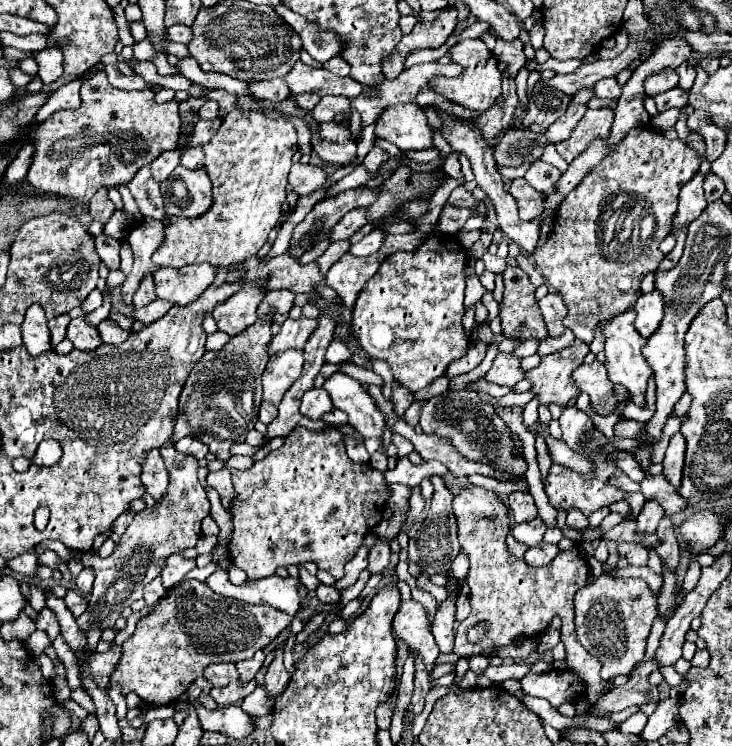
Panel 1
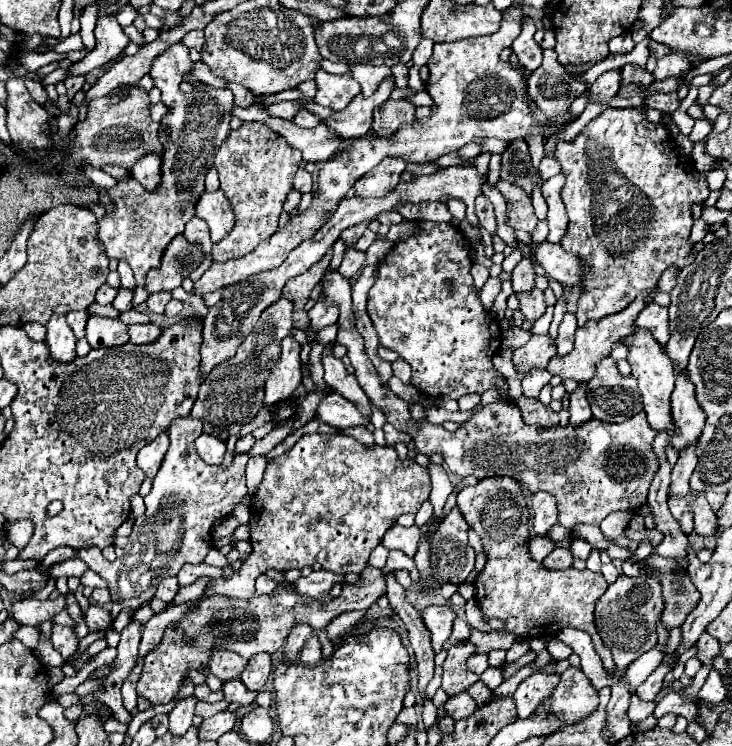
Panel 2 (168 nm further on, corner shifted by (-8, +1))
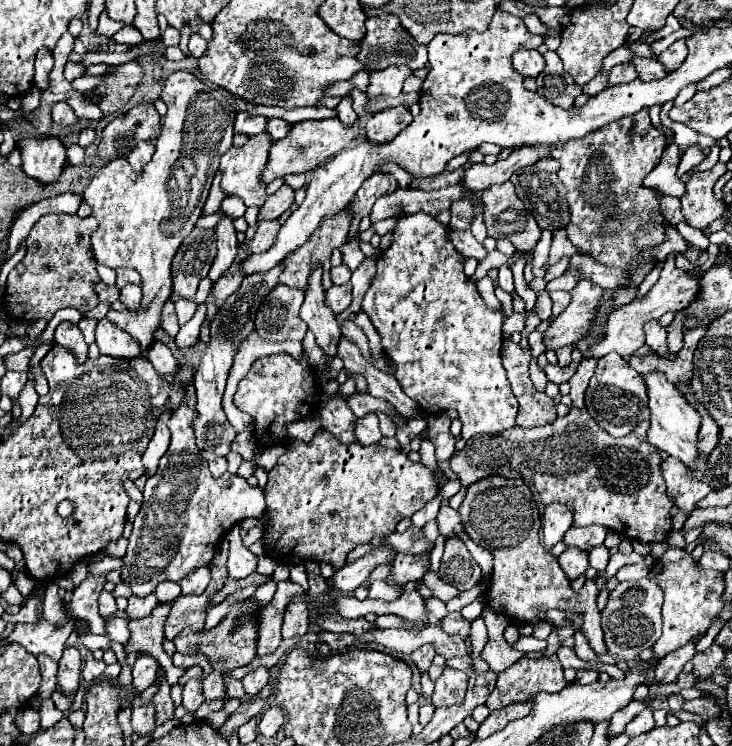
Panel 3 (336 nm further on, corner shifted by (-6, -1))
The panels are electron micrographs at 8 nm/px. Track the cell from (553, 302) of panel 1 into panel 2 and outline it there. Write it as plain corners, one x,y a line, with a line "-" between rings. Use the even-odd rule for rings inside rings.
566,312
564,314
564,320
560,324
560,330
558,330
558,340
556,340
556,348
558,348
558,354
564,356
568,352
572,352
574,348
574,332
576,332
576,316
572,312

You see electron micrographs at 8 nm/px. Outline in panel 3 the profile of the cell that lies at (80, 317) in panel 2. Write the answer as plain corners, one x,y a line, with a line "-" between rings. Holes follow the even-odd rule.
82,318
80,322
78,322
78,328
82,330
82,334
84,334
84,340
88,342
88,344
92,344
94,342
94,326
96,326
98,322
96,320
92,320
92,318

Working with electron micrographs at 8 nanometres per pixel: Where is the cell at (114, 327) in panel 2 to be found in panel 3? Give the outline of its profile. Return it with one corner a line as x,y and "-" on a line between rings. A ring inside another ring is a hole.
108,318
100,320
96,326
96,344
104,356
112,358
138,358
140,346
138,340
116,328

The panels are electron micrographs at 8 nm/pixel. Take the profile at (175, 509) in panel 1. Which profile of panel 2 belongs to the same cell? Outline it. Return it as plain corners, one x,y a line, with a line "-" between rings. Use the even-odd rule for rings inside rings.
178,418
170,424
170,448
152,482
150,494
144,498
146,512
134,520
134,528
128,536
122,558
106,562
100,548
82,548
78,552
88,568
106,580
112,596
130,596
128,600
120,600
122,608
138,608
140,604
148,602
154,596
160,580
176,576
186,562
204,562
212,546
212,524
226,518
242,496
248,494
244,478
244,468
250,458
248,452
234,456
231,466
224,470
222,466
208,466
194,448
194,440
200,434
202,422
196,418

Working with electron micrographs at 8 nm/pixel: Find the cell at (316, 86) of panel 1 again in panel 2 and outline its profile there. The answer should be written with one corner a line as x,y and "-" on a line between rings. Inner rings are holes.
322,68
316,70
316,96
314,102
330,106
334,110
346,108
346,104
360,92
360,84
350,74
328,74

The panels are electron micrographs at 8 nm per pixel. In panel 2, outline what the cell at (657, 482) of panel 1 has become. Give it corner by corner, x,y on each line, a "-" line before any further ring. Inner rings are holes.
694,494
692,500
688,500
688,506
694,514
694,532
698,534
710,534
716,532
716,512
708,506
704,494

